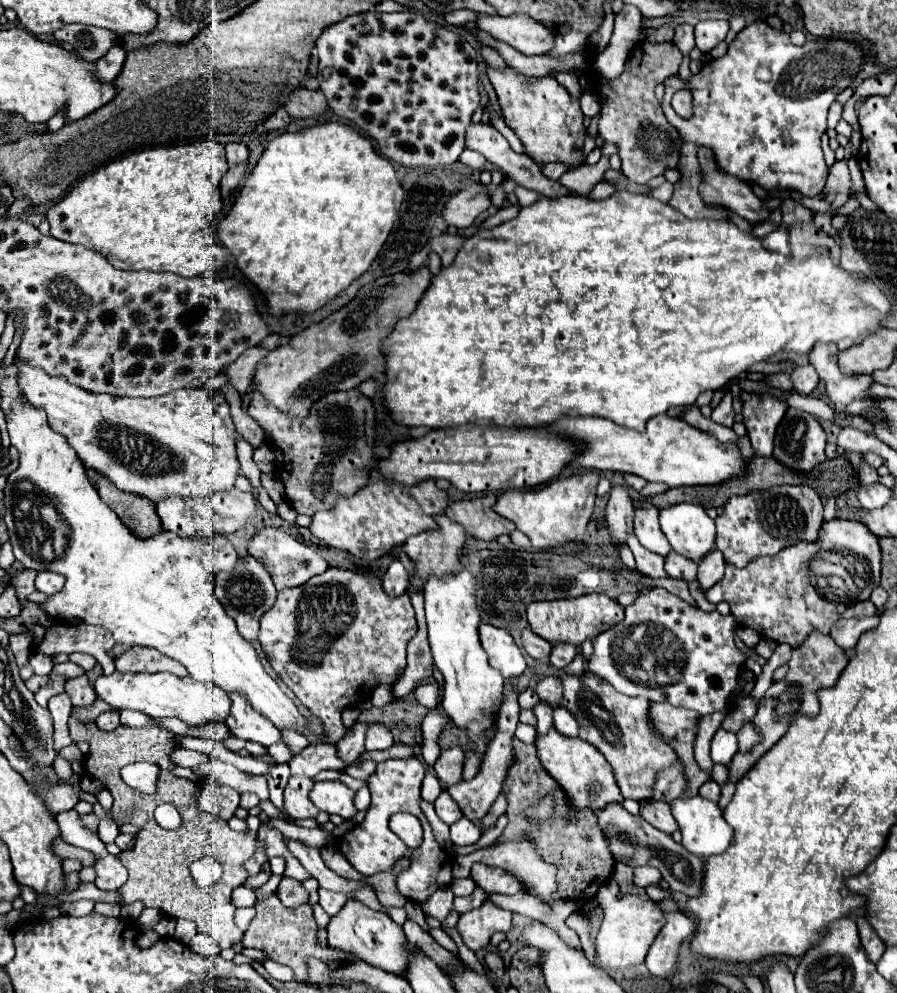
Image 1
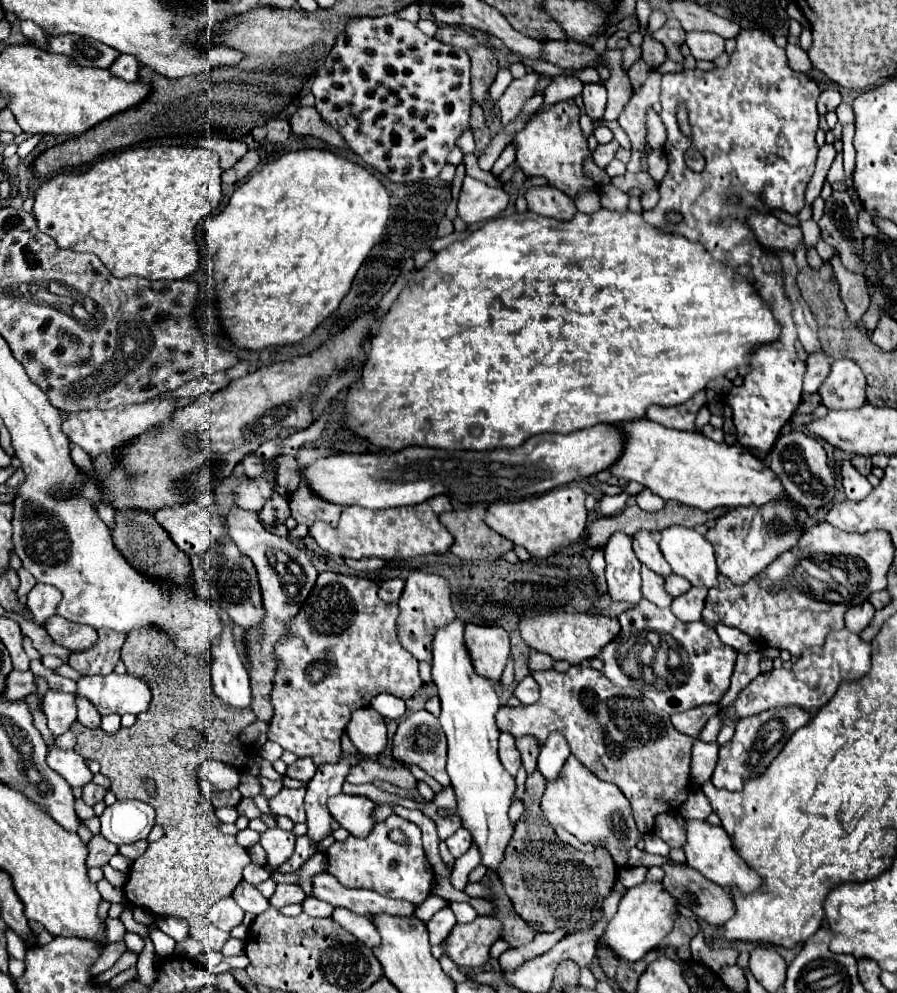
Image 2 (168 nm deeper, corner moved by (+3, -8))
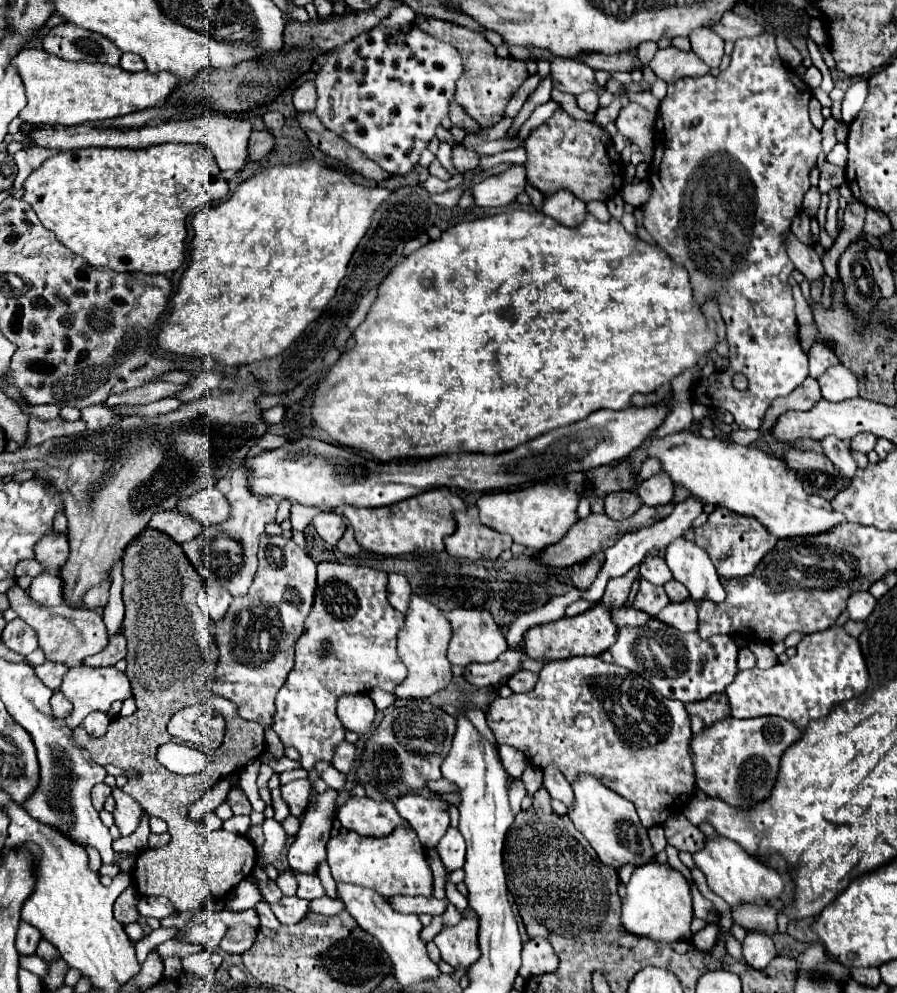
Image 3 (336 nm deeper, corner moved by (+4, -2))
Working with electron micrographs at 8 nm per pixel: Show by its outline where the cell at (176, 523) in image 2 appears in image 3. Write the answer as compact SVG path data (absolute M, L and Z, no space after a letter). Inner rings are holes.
M158 512L152 516L148 526L158 532L168 534L176 544L192 540L204 528L200 522L190 522L190 518L178 512Z

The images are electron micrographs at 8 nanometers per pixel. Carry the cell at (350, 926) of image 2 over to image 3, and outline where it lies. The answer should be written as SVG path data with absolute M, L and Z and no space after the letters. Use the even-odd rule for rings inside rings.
M322 896L322 898L312 900L312 902L310 902L310 906L308 906L308 910L310 910L310 912L314 912L314 914L334 916L334 914L338 914L340 910L344 910L344 906L342 906L342 902L340 902L340 900L330 900L330 898Z

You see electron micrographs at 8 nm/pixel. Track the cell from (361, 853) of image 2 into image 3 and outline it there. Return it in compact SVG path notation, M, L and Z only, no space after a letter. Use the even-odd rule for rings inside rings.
M398 828L386 838L364 838L356 832L336 834L328 840L328 866L336 882L372 888L382 896L432 896L432 872L424 848L412 828Z

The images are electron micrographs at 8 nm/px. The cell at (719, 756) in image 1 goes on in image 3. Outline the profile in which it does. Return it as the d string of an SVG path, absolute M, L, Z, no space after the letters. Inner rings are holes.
M828 628L804 636L798 644L798 654L784 664L776 664L768 670L750 668L740 670L734 682L726 688L730 698L730 710L734 718L758 718L780 716L792 722L798 730L804 730L810 720L824 718L838 702L846 702L864 694L868 688L868 668L860 652L858 640L844 632L844 628Z

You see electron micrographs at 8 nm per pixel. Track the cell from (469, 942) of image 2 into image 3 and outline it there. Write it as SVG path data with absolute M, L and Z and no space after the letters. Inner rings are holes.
M462 918L454 928L442 930L434 938L442 960L454 968L468 968L480 958L478 918Z

